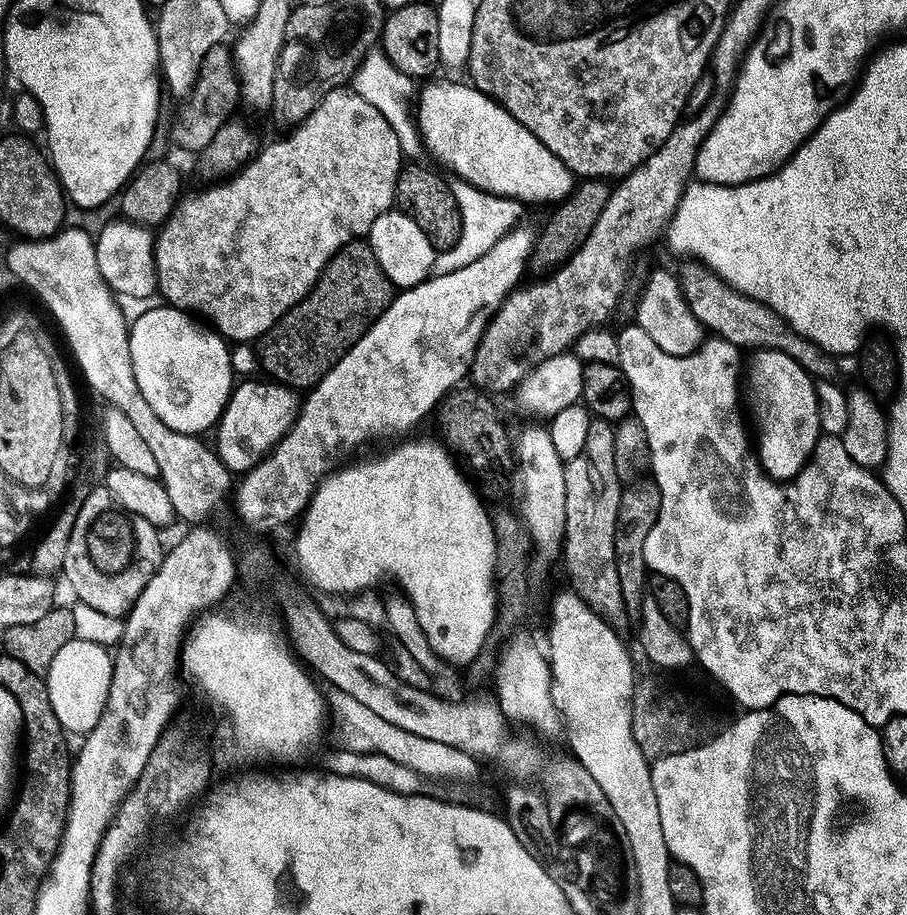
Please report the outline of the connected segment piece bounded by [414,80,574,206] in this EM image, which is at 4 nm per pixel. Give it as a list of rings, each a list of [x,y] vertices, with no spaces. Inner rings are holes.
[[[440,80],[437,84],[428,84],[424,93],[419,93],[420,105],[414,108],[416,126],[419,128],[419,137],[423,147],[429,148],[446,167],[452,172],[457,172],[459,179],[484,192],[489,192],[495,197],[508,197],[510,199],[529,204],[544,204],[547,200],[563,202],[574,192],[574,173],[534,134],[522,126],[511,114],[503,108],[497,100],[479,92],[471,83],[451,84],[448,80]]]

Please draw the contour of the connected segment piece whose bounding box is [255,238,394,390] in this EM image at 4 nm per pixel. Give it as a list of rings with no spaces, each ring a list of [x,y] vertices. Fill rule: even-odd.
[[[363,239],[345,244],[328,260],[328,265],[316,277],[316,284],[307,296],[255,345],[259,371],[275,383],[293,390],[311,390],[316,383],[344,357],[345,352],[367,331],[373,320],[384,315],[394,299],[394,286],[386,278],[374,250]]]

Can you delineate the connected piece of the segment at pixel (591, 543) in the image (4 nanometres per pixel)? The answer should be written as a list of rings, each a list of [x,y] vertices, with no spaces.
[[[593,419],[588,425],[584,449],[565,463],[566,539],[562,556],[566,564],[588,564],[596,556],[596,544],[602,544],[602,564],[610,558],[610,540],[616,540],[622,491],[621,480],[615,473],[614,440],[613,425],[605,419]]]

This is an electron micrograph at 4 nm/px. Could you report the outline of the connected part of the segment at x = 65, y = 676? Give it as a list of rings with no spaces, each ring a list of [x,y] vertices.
[[[73,638],[58,650],[58,654],[54,654],[54,662],[50,662],[46,673],[46,683],[50,706],[54,706],[54,714],[65,733],[87,734],[95,728],[107,704],[112,666],[109,649],[90,641]]]

